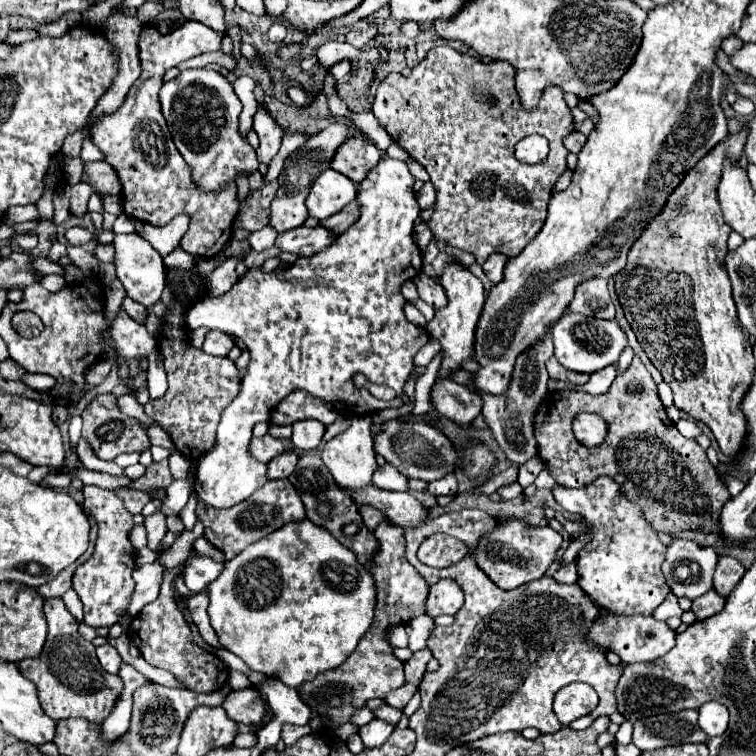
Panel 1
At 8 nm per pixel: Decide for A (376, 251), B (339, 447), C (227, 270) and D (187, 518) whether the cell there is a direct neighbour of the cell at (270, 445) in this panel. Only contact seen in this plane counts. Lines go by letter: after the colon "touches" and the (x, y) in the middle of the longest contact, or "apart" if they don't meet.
A: touches (253, 457)
B: apart
C: apart
D: apart

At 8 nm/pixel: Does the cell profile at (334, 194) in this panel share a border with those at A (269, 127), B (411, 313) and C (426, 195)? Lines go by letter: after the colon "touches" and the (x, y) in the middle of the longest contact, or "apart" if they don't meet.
A: apart
B: apart
C: apart

